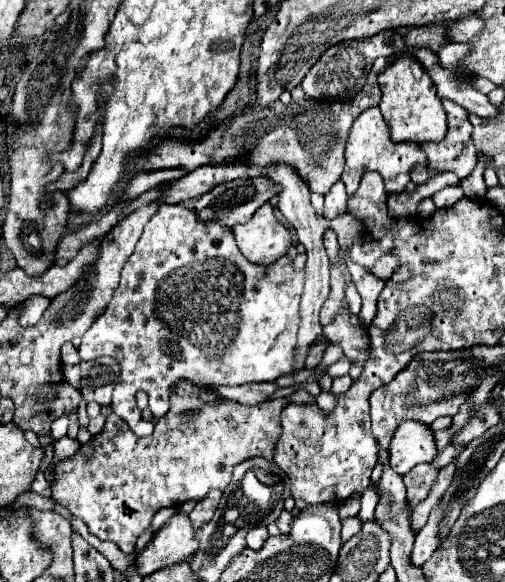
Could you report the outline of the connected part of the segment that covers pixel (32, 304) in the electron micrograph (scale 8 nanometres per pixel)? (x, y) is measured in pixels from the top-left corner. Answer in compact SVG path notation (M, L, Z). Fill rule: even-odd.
M35 294L35 296L29 296L29 298L23 302L23 312L21 312L19 324L21 324L23 328L29 328L29 326L37 324L39 318L41 318L41 314L45 312L47 304L49 304L49 300L47 300L45 296L37 296L37 294Z

